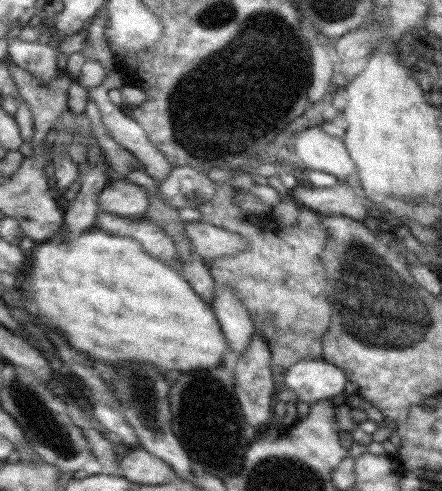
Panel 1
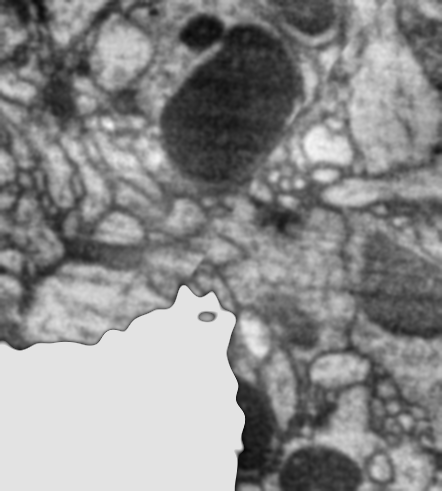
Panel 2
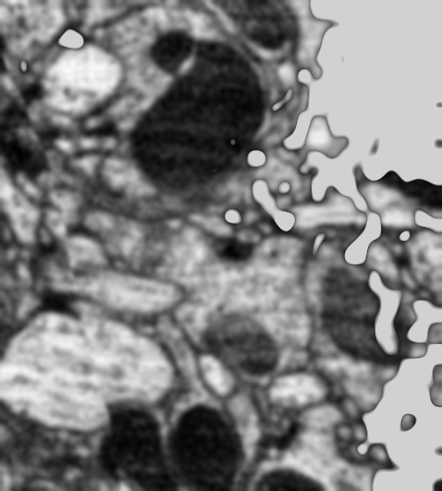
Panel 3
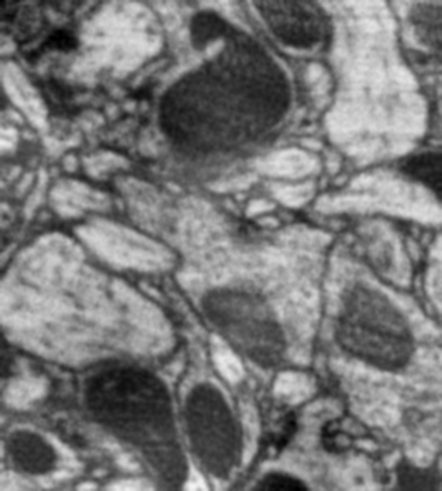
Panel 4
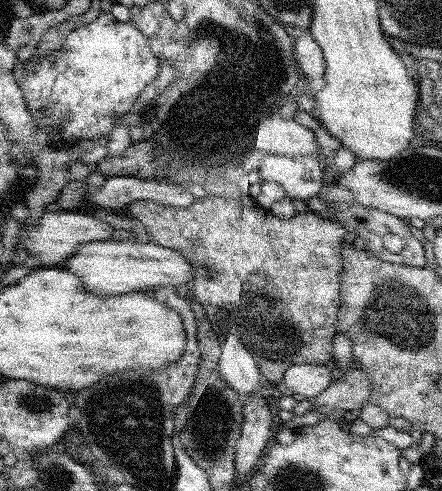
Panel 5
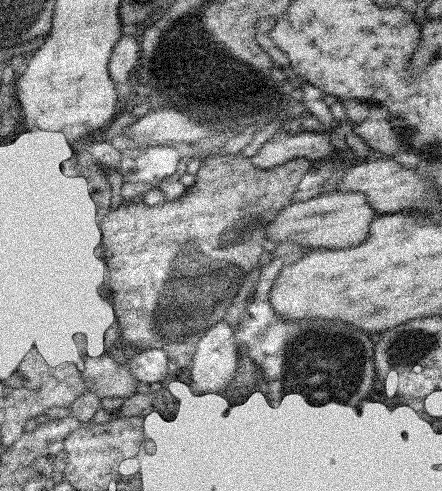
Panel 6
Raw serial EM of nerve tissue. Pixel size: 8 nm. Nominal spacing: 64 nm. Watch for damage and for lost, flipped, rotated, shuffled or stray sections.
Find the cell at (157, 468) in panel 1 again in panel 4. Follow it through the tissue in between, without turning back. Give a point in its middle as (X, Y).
(138, 490)

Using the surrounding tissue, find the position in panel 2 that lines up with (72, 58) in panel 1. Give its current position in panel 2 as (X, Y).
(63, 90)

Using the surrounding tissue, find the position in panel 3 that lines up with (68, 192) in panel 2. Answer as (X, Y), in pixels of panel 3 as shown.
(34, 236)

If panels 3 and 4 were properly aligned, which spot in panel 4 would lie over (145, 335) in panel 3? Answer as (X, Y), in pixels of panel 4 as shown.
(149, 297)

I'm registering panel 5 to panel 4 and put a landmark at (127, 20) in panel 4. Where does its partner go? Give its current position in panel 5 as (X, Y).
(118, 42)

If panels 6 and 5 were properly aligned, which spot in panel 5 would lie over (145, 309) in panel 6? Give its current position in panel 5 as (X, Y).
(304, 326)

